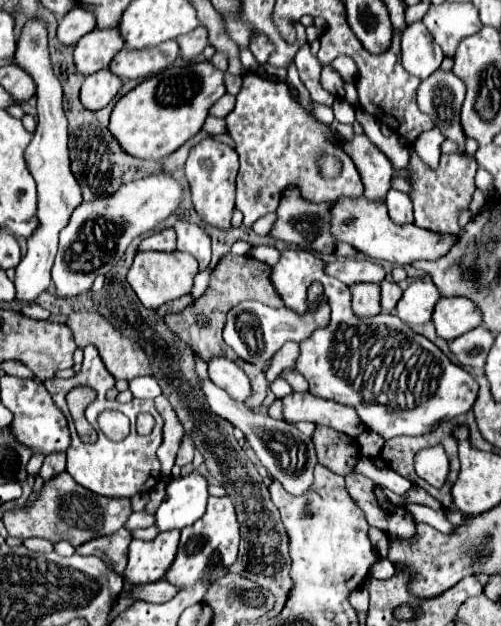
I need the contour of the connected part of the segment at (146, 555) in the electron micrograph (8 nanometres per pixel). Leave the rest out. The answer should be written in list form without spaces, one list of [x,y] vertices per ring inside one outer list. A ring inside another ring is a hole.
[[[180,531],[160,533],[154,541],[132,541],[128,549],[128,565],[124,571],[126,583],[152,583],[164,579],[172,557],[176,555]]]

